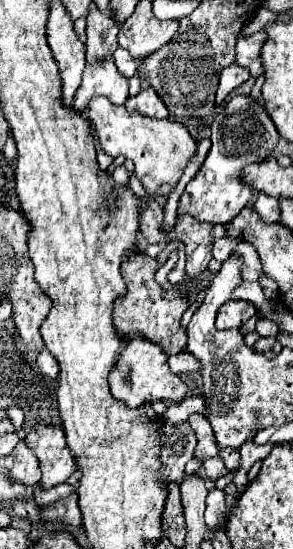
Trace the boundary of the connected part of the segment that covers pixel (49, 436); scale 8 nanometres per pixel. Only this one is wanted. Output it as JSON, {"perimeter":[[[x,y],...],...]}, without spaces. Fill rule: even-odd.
{"perimeter":[[[37,422],[27,432],[25,444],[35,452],[39,460],[39,468],[43,472],[39,484],[43,488],[63,484],[77,470],[77,462],[67,446],[63,428]]]}

